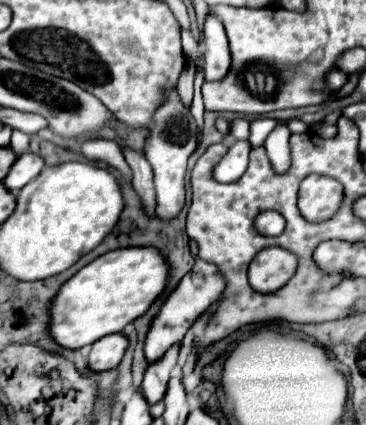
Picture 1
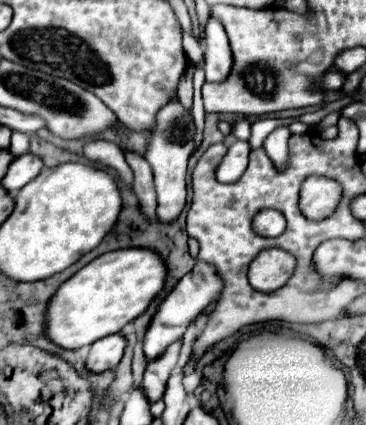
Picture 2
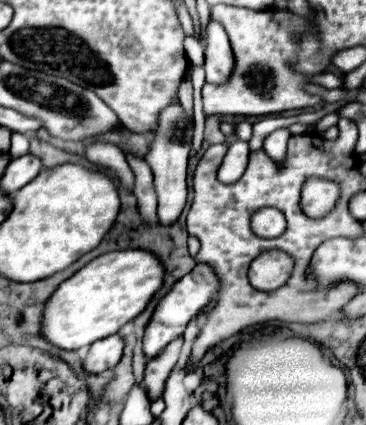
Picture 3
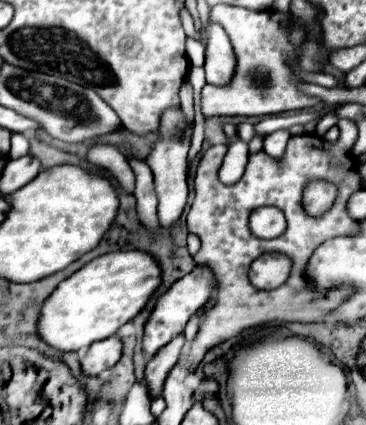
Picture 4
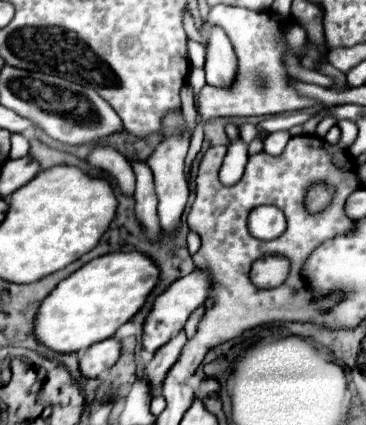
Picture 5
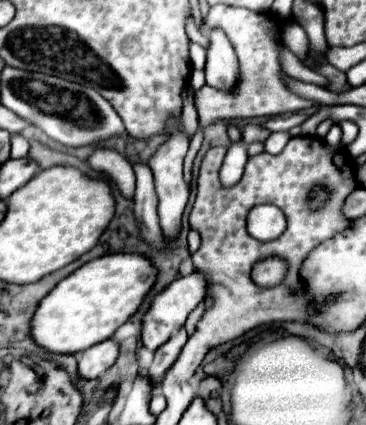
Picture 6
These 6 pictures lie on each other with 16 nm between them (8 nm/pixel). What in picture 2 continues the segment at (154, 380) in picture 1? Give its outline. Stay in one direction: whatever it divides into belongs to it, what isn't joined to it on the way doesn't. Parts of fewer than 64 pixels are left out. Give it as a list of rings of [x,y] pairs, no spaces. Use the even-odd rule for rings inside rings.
[[[176,340],[176,344],[170,344],[164,350],[164,356],[160,356],[160,360],[150,360],[148,362],[146,372],[144,372],[142,388],[144,388],[150,402],[156,402],[156,400],[162,398],[164,388],[166,388],[166,380],[168,380],[172,368],[176,366],[176,362],[178,362],[180,346],[182,346],[182,340]]]

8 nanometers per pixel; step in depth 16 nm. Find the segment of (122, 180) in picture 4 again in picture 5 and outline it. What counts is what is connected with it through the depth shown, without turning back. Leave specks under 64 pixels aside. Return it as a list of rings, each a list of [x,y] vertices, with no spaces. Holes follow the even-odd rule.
[[[96,146],[92,150],[92,154],[88,156],[88,164],[100,172],[106,172],[122,190],[124,196],[132,196],[134,194],[134,170],[130,166],[130,162],[116,152],[114,148],[108,146]]]

